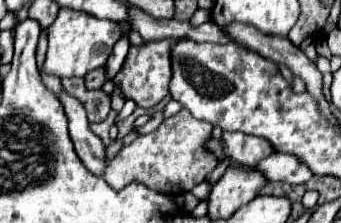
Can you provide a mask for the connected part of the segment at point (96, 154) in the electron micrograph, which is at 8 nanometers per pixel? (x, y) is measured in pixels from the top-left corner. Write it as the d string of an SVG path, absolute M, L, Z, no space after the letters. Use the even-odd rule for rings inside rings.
M60 92L58 100L68 118L68 134L70 134L70 140L74 144L78 158L92 174L100 176L102 170L106 168L102 140L88 128L86 112L82 110L82 104L76 98L70 98L70 94Z

